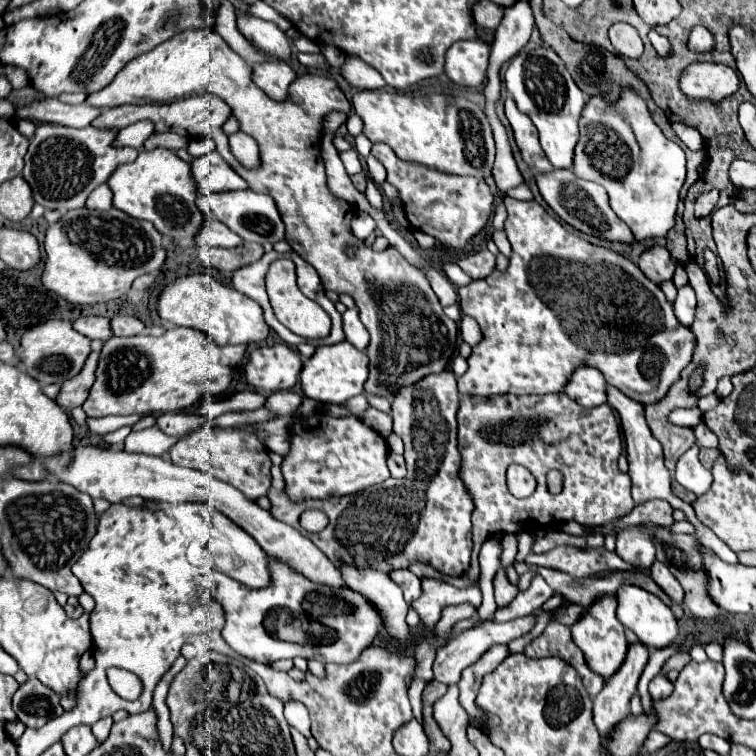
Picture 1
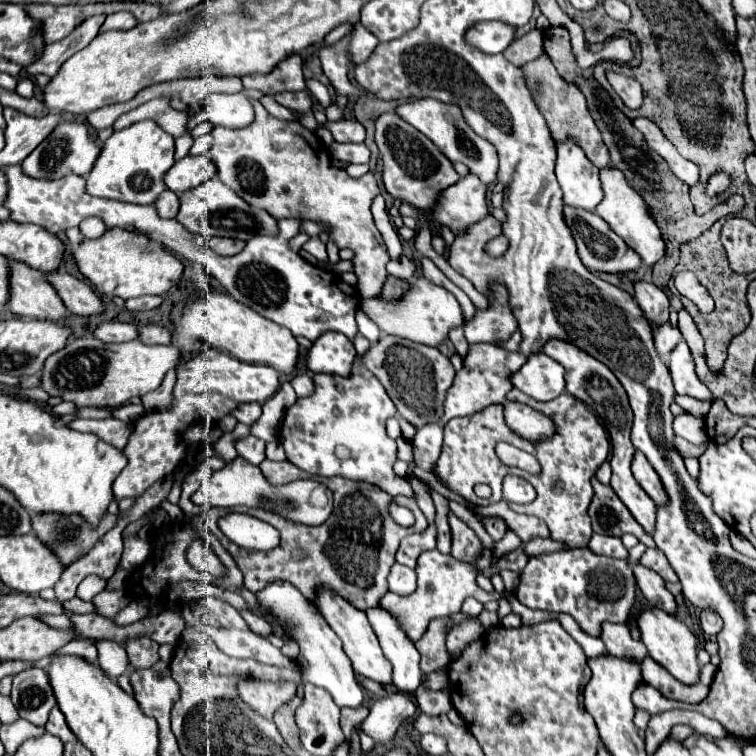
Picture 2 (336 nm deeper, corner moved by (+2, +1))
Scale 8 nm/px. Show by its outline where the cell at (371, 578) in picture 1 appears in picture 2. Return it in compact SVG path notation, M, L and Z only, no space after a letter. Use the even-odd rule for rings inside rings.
M380 604L368 608L366 614L374 634L380 640L384 656L392 664L392 684L400 692L412 694L418 688L422 676L422 670L418 666L420 654L414 642L406 636L402 624L398 624L398 618L392 612L386 612L386 608Z

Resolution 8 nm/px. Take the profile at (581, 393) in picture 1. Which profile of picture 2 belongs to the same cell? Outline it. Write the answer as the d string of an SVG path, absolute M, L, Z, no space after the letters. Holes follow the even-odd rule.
M546 354L530 356L528 362L512 374L514 388L532 396L534 400L554 400L566 390L566 370L556 360L548 360Z

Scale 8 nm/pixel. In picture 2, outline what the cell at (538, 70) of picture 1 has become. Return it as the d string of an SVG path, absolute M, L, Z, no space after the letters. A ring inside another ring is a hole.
M562 140L558 146L556 178L564 192L564 202L576 208L594 210L602 200L598 168L586 160L586 154L574 140Z

